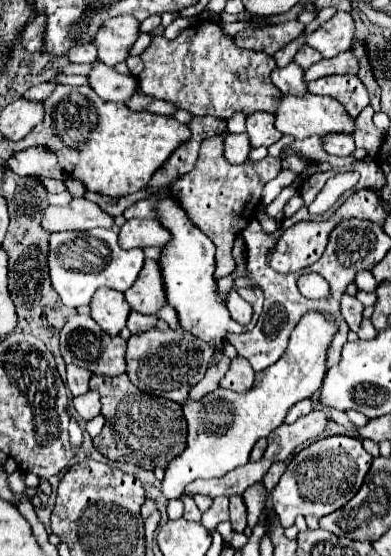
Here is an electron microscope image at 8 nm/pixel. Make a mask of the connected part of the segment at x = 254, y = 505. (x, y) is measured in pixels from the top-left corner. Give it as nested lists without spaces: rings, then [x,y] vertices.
[[[257,482],[257,484],[253,484],[249,490],[245,490],[245,492],[243,492],[243,498],[245,498],[247,510],[249,510],[247,526],[249,526],[249,528],[253,528],[253,526],[261,520],[261,516],[263,516],[265,508],[267,508],[269,492],[263,488],[263,484],[261,484],[261,482]]]

